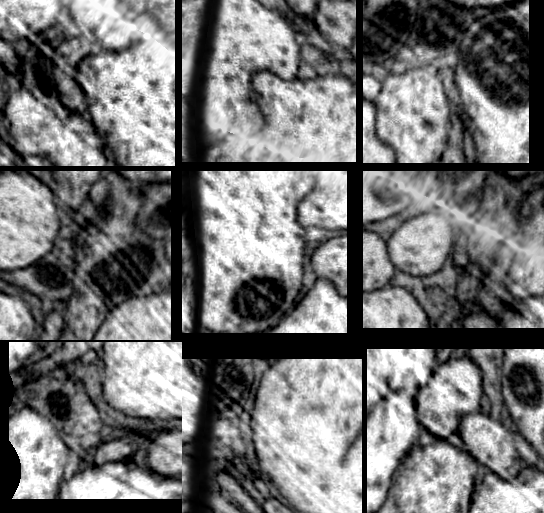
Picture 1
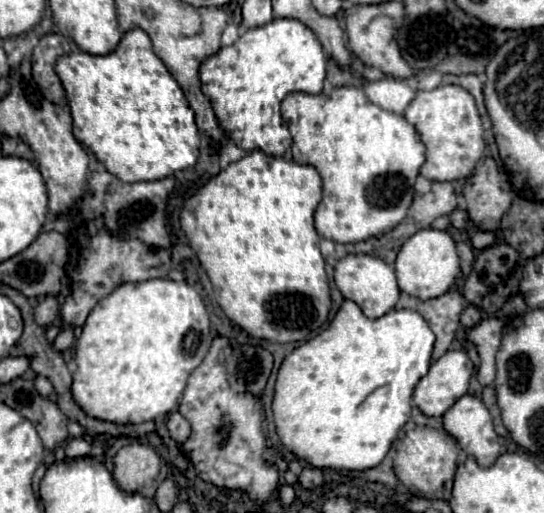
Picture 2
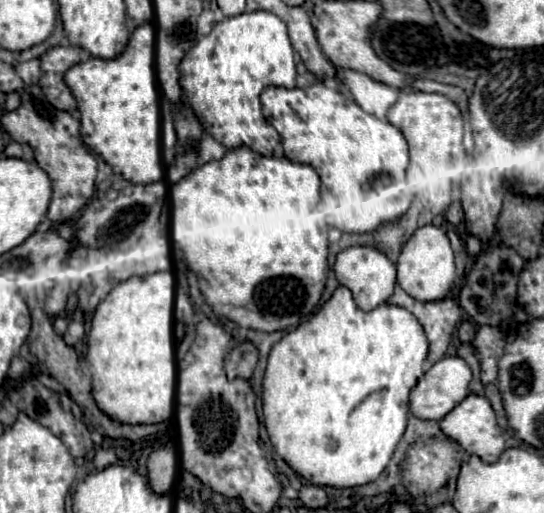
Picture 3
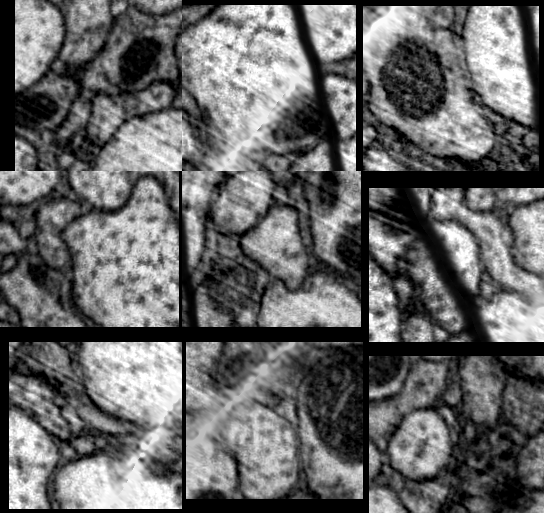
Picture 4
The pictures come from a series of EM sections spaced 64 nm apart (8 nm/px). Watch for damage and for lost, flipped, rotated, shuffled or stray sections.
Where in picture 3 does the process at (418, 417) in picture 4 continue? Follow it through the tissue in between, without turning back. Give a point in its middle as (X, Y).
(426, 268)

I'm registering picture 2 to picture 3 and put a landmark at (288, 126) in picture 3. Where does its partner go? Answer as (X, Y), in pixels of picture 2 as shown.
(303, 129)

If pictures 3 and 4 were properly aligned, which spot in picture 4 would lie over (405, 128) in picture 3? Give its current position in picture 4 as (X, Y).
(240, 447)

